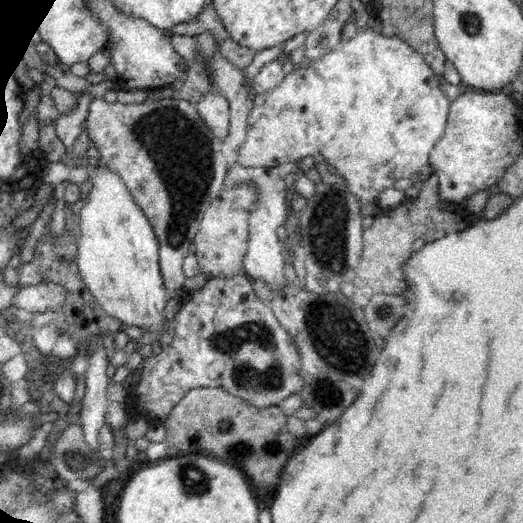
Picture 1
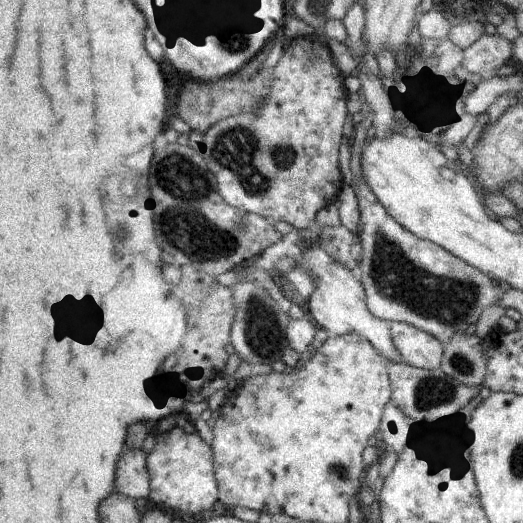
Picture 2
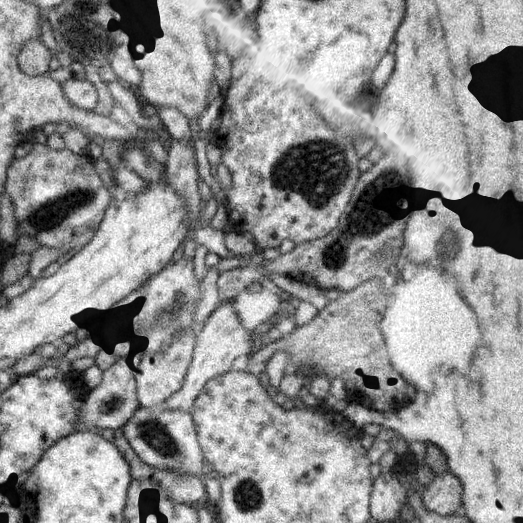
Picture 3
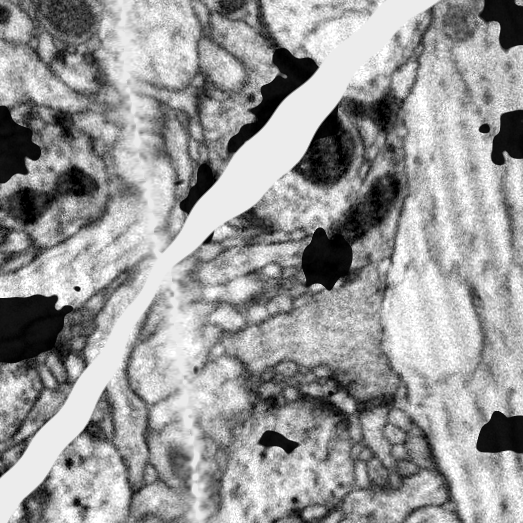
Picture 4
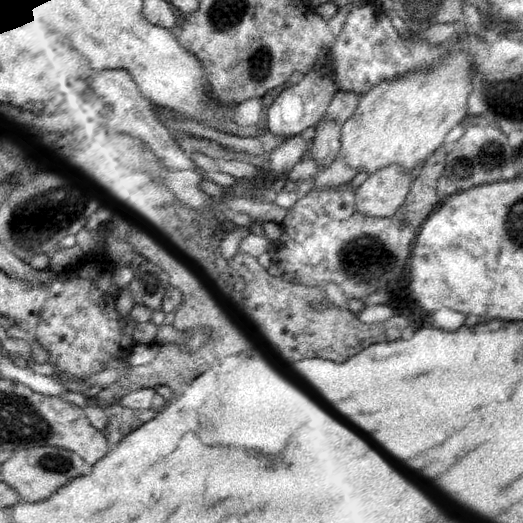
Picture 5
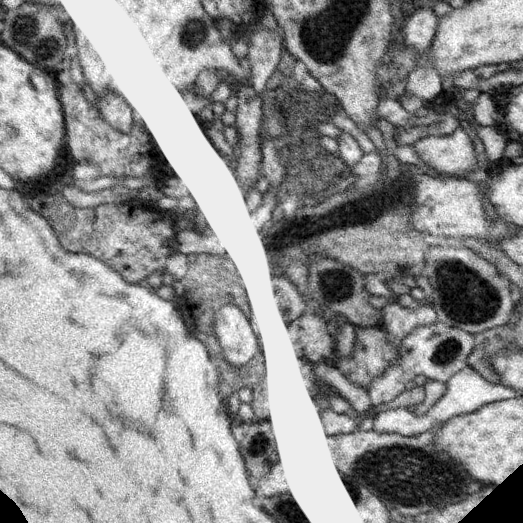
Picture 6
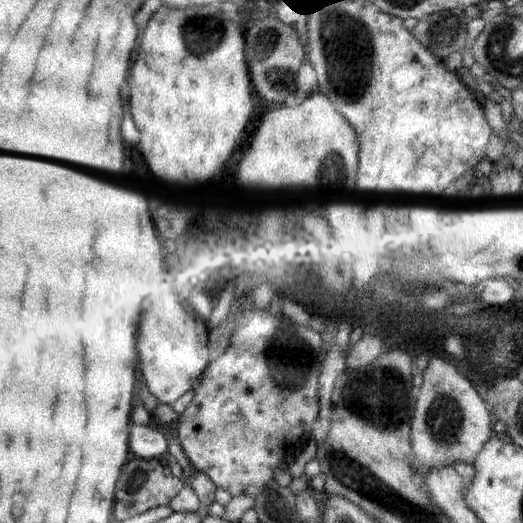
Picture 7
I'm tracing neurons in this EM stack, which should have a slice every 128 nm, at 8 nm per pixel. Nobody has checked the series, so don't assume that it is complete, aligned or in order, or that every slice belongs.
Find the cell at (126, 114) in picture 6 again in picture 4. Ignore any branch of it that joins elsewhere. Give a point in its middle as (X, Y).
(226, 73)

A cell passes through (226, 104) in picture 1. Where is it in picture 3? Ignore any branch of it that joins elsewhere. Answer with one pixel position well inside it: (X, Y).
(159, 376)

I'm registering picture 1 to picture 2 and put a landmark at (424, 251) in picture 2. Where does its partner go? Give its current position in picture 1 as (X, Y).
(151, 192)

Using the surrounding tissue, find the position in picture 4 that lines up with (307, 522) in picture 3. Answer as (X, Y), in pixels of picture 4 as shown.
(292, 500)

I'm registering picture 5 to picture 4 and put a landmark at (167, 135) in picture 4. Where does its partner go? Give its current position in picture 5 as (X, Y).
(310, 143)

